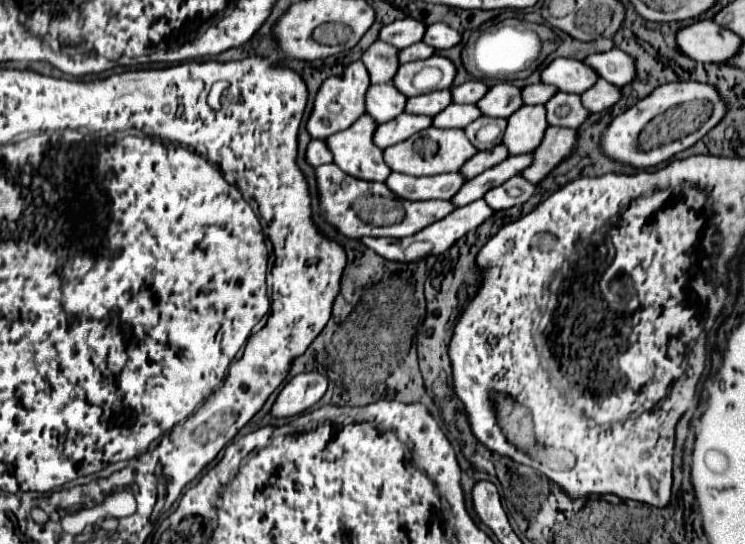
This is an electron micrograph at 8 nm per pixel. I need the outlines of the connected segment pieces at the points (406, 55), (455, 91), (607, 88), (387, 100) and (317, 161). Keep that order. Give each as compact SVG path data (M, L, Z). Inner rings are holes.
M414 43L414 45L398 51L398 61L400 63L408 63L408 61L414 61L414 59L426 59L430 55L434 55L434 49L430 45Z
M466 81L458 87L450 87L452 93L452 103L476 103L484 93L488 91L488 87L482 81Z
M600 79L590 89L582 93L582 105L588 111L606 111L620 99L620 89L614 85L608 85L608 81Z
M390 83L370 85L366 91L366 115L376 119L378 123L386 123L398 117L404 105L406 97L398 93L398 89Z
M312 139L308 143L308 149L306 149L306 163L310 167L320 167L324 163L332 163L332 153L328 153L328 147L324 145L324 141L320 139Z

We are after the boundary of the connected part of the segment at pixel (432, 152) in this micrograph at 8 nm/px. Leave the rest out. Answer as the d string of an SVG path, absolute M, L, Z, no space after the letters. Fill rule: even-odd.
M428 127L428 129L422 129L422 131L414 133L406 141L400 141L398 145L392 145L392 147L384 149L384 161L392 171L398 171L398 173L404 173L404 175L422 177L422 175L440 175L440 173L458 171L460 165L468 157L472 157L474 153L476 153L476 149L464 137L462 129Z

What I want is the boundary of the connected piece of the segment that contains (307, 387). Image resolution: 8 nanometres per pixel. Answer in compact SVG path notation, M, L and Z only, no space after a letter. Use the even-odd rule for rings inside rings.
M300 373L292 377L280 395L276 397L270 415L272 417L294 417L310 409L326 393L328 379L320 373Z

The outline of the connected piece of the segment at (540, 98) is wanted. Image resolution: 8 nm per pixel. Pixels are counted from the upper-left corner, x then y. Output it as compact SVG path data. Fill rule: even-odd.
M544 83L526 85L526 87L520 89L524 105L540 105L540 103L548 101L548 97L552 97L552 93L556 93L556 91L550 85L544 85Z

